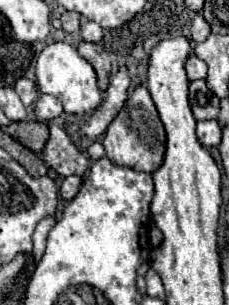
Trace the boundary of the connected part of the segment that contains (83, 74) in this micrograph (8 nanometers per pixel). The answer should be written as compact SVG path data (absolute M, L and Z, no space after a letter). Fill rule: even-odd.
M53 42L53 44L45 46L45 50L37 58L37 70L35 72L37 72L39 92L57 96L63 102L65 112L69 112L69 114L91 112L103 100L101 90L97 88L97 78L95 78L93 66L87 60L83 60L77 54L77 50L67 42Z

